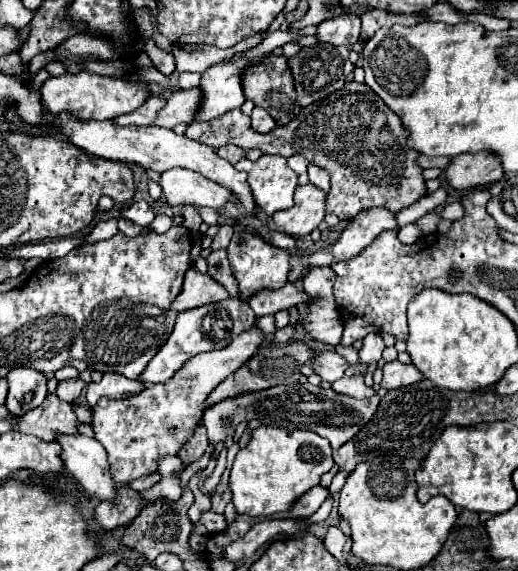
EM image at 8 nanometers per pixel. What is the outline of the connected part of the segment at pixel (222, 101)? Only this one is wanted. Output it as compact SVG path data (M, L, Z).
M237 61L227 65L213 65L201 77L201 101L195 111L195 121L211 121L231 109L239 109L245 101L241 89L243 69L255 61Z

